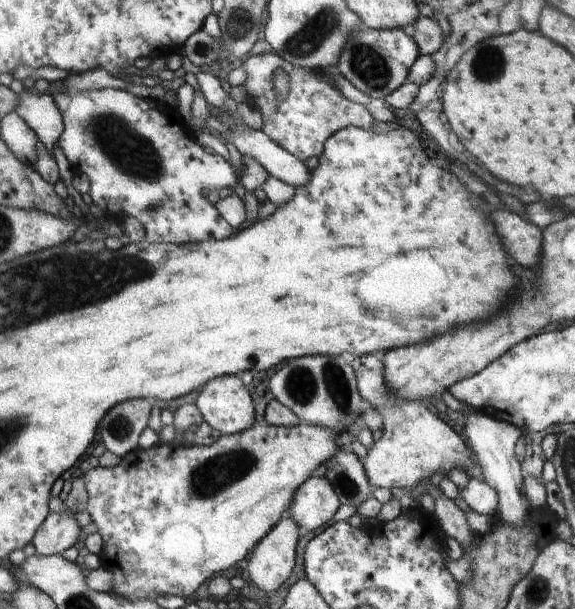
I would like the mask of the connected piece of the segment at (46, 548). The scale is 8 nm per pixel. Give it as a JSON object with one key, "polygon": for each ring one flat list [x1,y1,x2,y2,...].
{"polygon":[[67,508,63,514,49,513,32,540,38,555,61,555,74,546,82,527,73,516,75,513]]}

